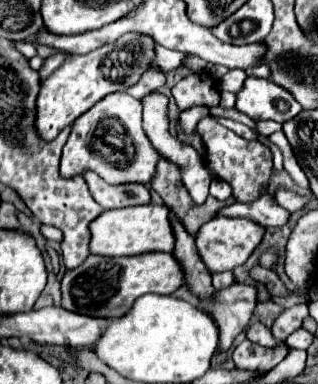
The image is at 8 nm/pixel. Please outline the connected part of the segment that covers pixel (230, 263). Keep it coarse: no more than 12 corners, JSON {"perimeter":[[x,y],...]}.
{"perimeter":[[215,216],[195,236],[209,272],[235,270],[259,246],[263,226]]}

